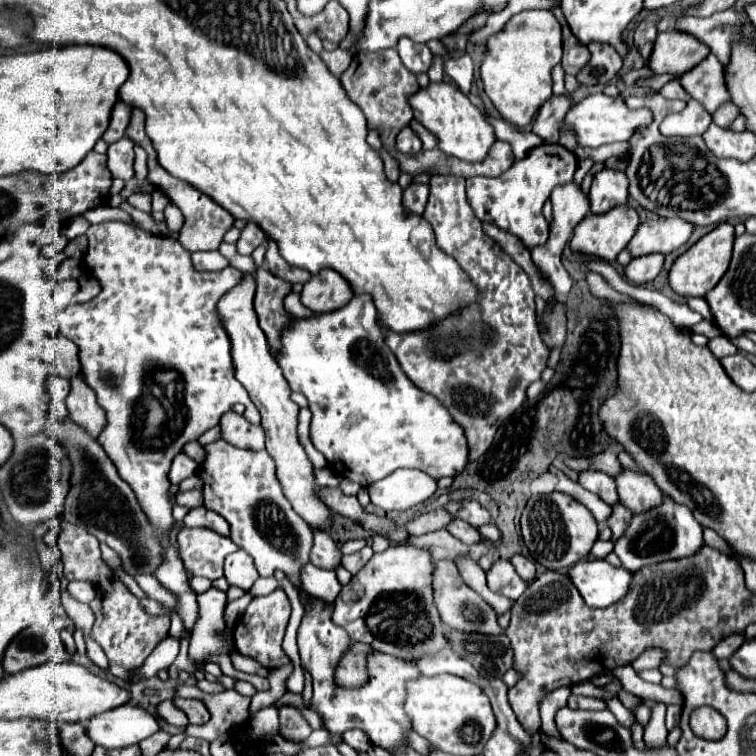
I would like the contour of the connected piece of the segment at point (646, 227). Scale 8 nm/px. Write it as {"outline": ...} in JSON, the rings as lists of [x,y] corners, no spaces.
{"outline":[[[654,218],[640,222],[636,234],[628,242],[626,250],[632,258],[646,256],[652,252],[668,254],[680,248],[692,234],[694,226],[690,222],[682,222],[680,218]]]}

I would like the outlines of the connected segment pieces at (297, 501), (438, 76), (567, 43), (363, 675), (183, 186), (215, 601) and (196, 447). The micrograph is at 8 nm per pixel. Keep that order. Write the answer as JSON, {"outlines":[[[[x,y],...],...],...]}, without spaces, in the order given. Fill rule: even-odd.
{"outlines":[[[[244,274],[244,278],[224,294],[216,306],[220,324],[224,326],[224,332],[228,334],[228,340],[232,342],[232,364],[236,370],[236,380],[244,384],[248,390],[252,402],[262,414],[262,428],[266,432],[266,452],[274,458],[276,462],[276,478],[280,480],[286,498],[292,502],[294,510],[312,526],[312,528],[322,528],[322,524],[332,516],[330,510],[318,500],[316,496],[316,482],[312,474],[312,462],[308,460],[304,448],[298,442],[296,434],[296,416],[298,416],[298,406],[290,400],[290,388],[288,382],[282,376],[280,366],[268,352],[268,340],[264,332],[258,326],[258,318],[252,306],[254,300],[254,290],[256,282],[252,274]]],[[[434,56],[434,62],[432,62],[432,68],[428,70],[428,78],[430,78],[430,82],[442,82],[442,64],[444,64],[444,58],[440,58],[440,56]]],[[[554,6],[550,12],[552,12],[552,14],[556,16],[556,20],[562,24],[562,44],[564,44],[562,68],[564,68],[566,74],[572,74],[572,76],[574,76],[576,70],[580,70],[580,68],[588,62],[590,52],[588,52],[588,48],[586,48],[584,44],[580,44],[580,42],[572,36],[572,32],[570,32],[566,20],[564,20],[564,14],[562,14],[560,6]]],[[[352,642],[348,654],[344,654],[342,664],[336,668],[336,684],[344,688],[360,688],[368,682],[368,654],[372,654],[372,646],[364,646],[362,642]]],[[[132,108],[132,122],[128,124],[128,130],[126,130],[126,138],[130,138],[134,144],[142,146],[146,152],[148,152],[148,182],[152,186],[156,186],[164,196],[170,198],[172,204],[176,204],[182,214],[184,214],[184,228],[180,230],[180,238],[178,242],[182,244],[184,240],[184,250],[188,250],[190,254],[192,252],[202,252],[202,250],[216,250],[222,242],[222,236],[226,234],[226,230],[232,226],[232,214],[228,214],[222,206],[218,206],[216,202],[212,202],[212,198],[208,198],[206,194],[202,194],[200,190],[192,188],[190,184],[170,176],[156,160],[156,150],[152,146],[152,140],[146,136],[144,132],[144,112],[138,110],[138,108]]],[[[208,588],[206,592],[196,596],[198,602],[198,618],[192,628],[190,638],[190,656],[192,660],[204,660],[206,654],[225,654],[230,656],[234,650],[227,646],[228,640],[222,636],[224,620],[222,610],[226,606],[226,592],[218,588]]],[[[188,442],[188,444],[184,444],[182,452],[188,454],[188,456],[190,456],[192,460],[196,460],[198,464],[204,460],[204,448],[202,448],[198,442]]]]}

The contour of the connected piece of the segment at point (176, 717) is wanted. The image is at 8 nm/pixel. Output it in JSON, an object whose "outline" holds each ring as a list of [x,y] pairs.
{"outline":[[[170,700],[163,701],[157,706],[156,715],[170,725],[180,722],[180,727],[186,728],[189,725],[187,716],[182,710],[177,709]]]}

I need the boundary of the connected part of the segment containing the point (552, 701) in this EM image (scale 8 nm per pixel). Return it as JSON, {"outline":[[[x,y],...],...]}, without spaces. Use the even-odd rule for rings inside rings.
{"outline":[[[556,688],[550,694],[542,696],[542,700],[540,700],[540,718],[542,718],[542,726],[544,726],[546,732],[550,732],[554,736],[560,736],[558,730],[556,730],[556,724],[554,724],[554,714],[560,708],[566,706],[570,694],[572,694],[570,688]]]}

